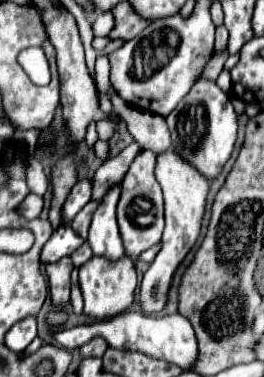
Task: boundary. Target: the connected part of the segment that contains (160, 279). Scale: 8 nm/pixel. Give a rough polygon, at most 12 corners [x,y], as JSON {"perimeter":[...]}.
{"perimeter":[[173,151],[157,157],[161,249],[139,285],[165,311],[173,275],[201,235],[207,179]]}

